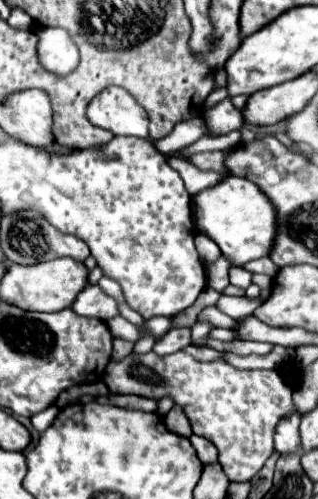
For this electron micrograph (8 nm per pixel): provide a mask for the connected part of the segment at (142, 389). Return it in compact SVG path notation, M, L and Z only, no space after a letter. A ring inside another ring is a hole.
M154 351L150 353L130 353L122 361L110 359L106 365L102 381L108 385L110 393L118 395L142 395L150 399L162 399L166 395L174 397L176 405L184 407L186 415L192 421L192 431L208 441L214 443L218 449L218 463L222 465L224 473L228 475L230 481L248 481L260 467L266 463L266 459L274 451L272 443L272 429L276 427L278 419L290 415L296 407L292 407L292 391L294 387L280 375L280 371L240 371L234 369L232 365L224 361L212 361L212 363L200 363L192 355L178 351L172 355L156 355Z

